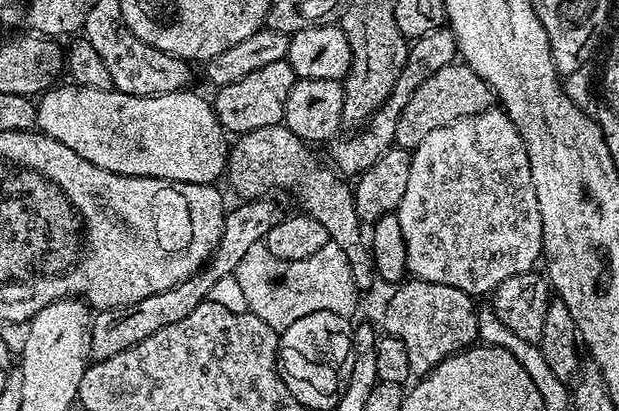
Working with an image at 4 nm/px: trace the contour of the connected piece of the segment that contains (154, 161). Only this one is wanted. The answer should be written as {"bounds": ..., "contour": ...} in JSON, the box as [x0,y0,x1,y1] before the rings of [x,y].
{"bounds":[36,85,227,185],"contour":[[[76,85],[68,86],[61,87],[58,91],[55,91],[56,89],[49,89],[36,100],[37,127],[42,135],[51,137],[55,141],[63,141],[63,145],[67,145],[67,149],[75,149],[75,153],[79,153],[79,157],[91,161],[91,165],[95,165],[99,169],[105,169],[116,175],[134,175],[143,179],[168,179],[171,183],[213,185],[218,182],[217,178],[220,177],[221,179],[226,174],[227,142],[225,143],[225,139],[227,139],[227,132],[217,119],[214,104],[209,99],[205,100],[203,96],[196,95],[193,89],[169,92],[166,95],[131,96],[123,95],[117,90],[101,92],[93,88],[78,87]]]}

